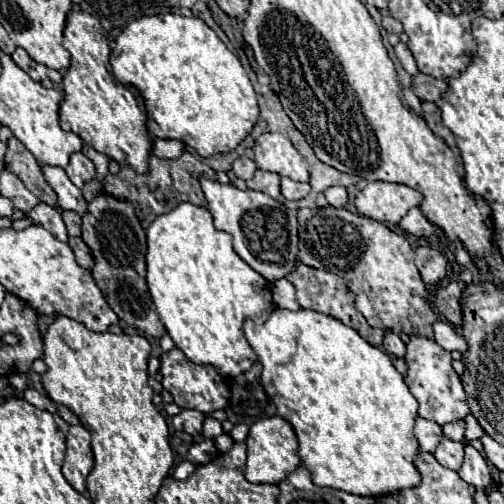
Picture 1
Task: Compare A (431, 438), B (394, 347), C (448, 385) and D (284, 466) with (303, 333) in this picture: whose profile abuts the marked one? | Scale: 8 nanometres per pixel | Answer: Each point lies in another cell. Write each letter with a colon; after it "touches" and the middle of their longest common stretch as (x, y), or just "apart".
A: touches (415, 435)
B: touches (386, 352)
C: touches (412, 395)
D: touches (294, 435)

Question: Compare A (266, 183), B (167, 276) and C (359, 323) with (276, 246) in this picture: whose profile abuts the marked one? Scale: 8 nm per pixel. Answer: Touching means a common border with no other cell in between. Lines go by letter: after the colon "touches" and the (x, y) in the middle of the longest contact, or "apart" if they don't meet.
A: touches (264, 193)
B: touches (234, 248)
C: touches (291, 271)

